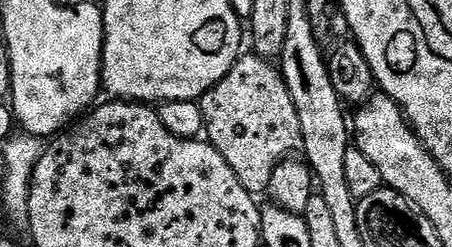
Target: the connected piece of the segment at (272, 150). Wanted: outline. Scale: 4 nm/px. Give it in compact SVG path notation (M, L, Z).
M251 52L241 53L236 63L198 99L204 117L207 141L230 164L238 184L254 196L265 193L274 168L301 149L298 111L290 100L290 88L280 75L279 65Z

